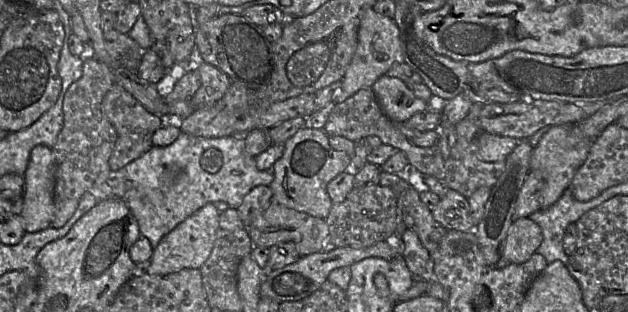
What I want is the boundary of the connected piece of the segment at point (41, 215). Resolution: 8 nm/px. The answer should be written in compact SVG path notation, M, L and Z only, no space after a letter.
M35 146L23 176L24 203L19 217L25 232L38 232L50 227L54 215L55 163L51 148Z

